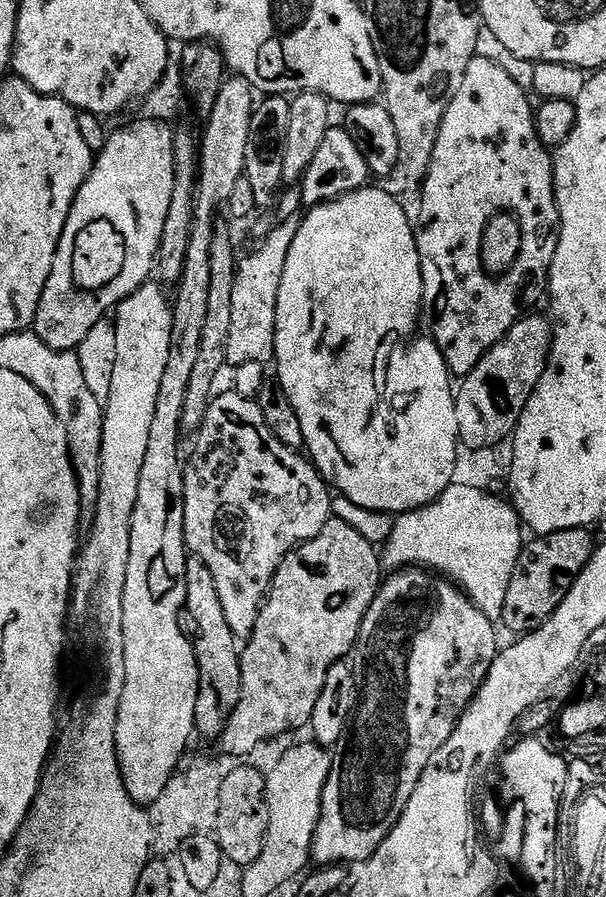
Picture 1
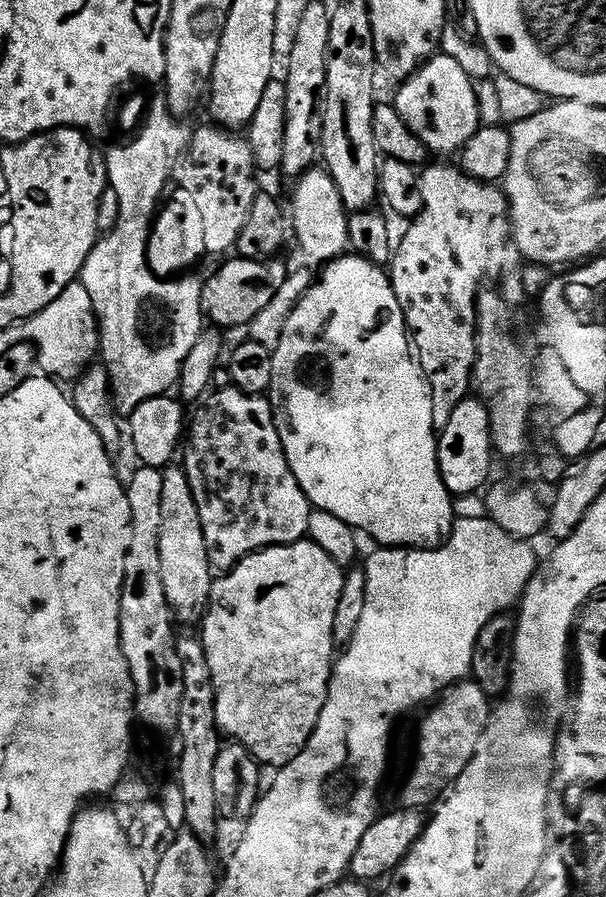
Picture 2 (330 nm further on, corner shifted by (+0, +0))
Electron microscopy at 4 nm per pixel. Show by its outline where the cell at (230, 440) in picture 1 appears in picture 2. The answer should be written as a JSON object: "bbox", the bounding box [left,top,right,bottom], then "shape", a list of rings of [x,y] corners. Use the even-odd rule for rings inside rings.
{"bbox":[182,386,314,570],"shape":[[[235,386],[227,387],[221,392],[213,391],[199,405],[201,408],[197,410],[196,417],[193,420],[191,417],[190,431],[186,436],[188,449],[185,450],[182,461],[190,490],[194,490],[194,502],[198,502],[208,557],[216,570],[231,570],[252,552],[305,539],[314,511],[302,486],[298,486],[298,478],[294,478],[288,465],[282,438],[276,429],[276,417],[272,415],[271,403],[264,396],[248,396]]]}

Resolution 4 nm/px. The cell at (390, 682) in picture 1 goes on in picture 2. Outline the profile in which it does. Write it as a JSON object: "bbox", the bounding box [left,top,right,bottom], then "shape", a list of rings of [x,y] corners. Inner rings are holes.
{"bbox":[399,682,494,810],"shape":[[[461,682],[447,688],[423,713],[425,716],[420,724],[420,741],[416,744],[416,765],[400,796],[399,803],[403,807],[424,810],[427,804],[435,805],[464,773],[478,750],[478,738],[482,738],[492,718],[494,708],[488,704],[491,704],[490,697],[476,682]]]}

